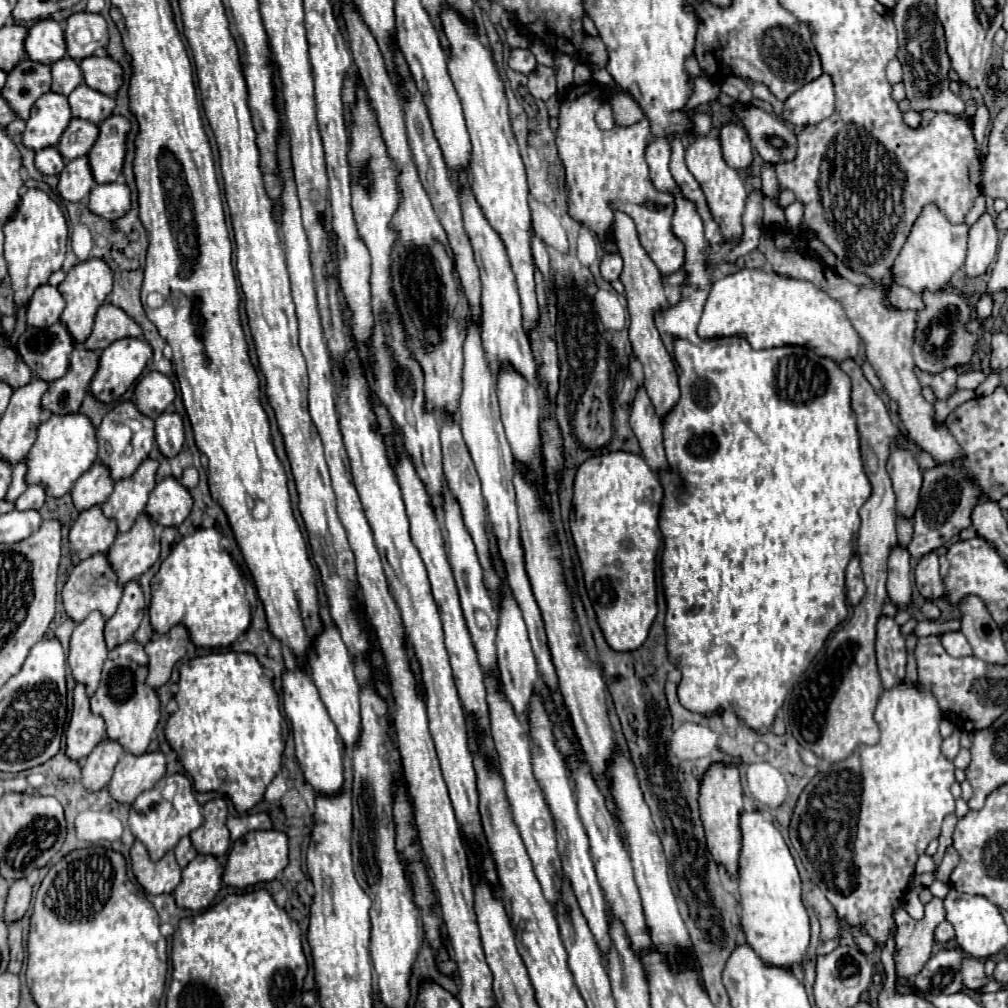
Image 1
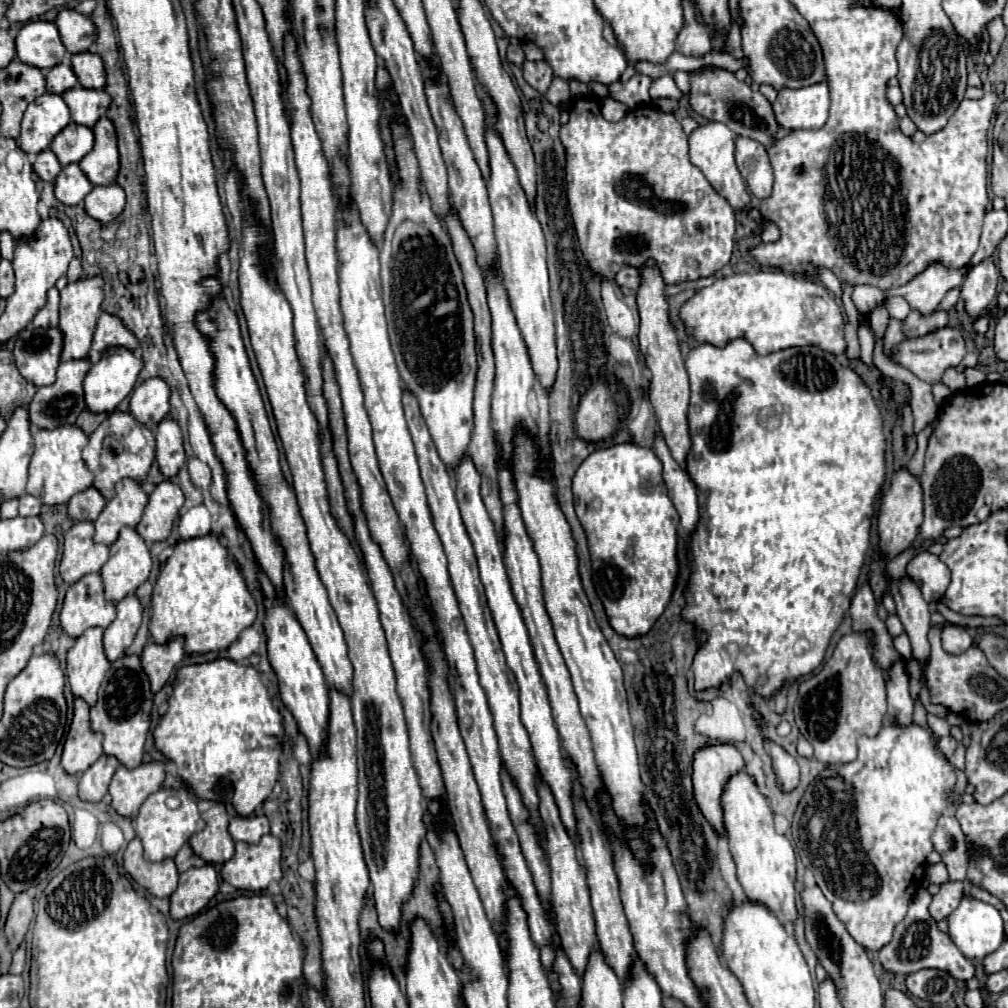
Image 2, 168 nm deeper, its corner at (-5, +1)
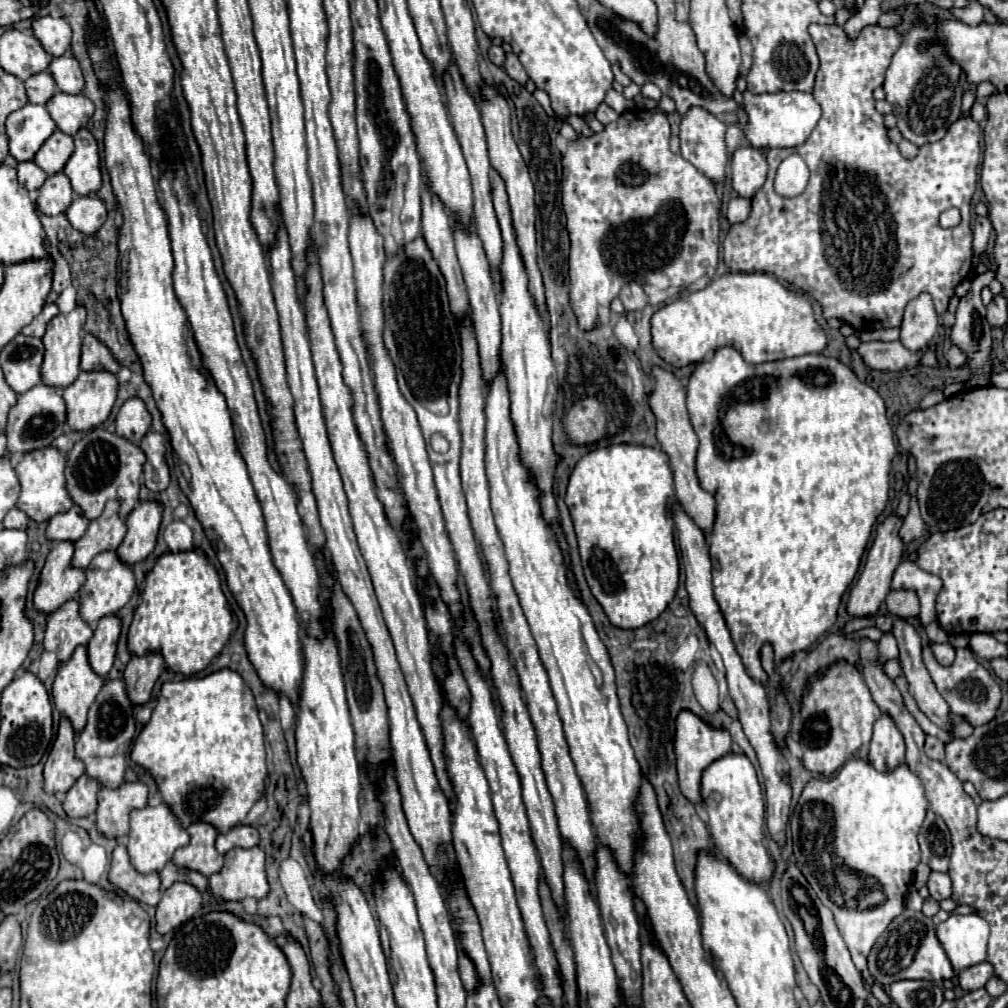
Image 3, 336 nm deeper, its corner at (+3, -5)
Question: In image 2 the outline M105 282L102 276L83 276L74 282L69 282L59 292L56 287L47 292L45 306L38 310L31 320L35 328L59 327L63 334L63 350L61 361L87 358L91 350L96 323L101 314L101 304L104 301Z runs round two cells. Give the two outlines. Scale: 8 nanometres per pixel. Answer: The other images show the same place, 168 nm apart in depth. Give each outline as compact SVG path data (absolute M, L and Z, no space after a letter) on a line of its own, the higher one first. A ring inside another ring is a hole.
M83 276L74 282L68 281L67 286L60 291L59 328L63 334L61 361L88 357L105 297L104 286L102 276Z
M56 287L50 288L45 306L38 310L30 324L35 328L59 327L60 299L59 290Z

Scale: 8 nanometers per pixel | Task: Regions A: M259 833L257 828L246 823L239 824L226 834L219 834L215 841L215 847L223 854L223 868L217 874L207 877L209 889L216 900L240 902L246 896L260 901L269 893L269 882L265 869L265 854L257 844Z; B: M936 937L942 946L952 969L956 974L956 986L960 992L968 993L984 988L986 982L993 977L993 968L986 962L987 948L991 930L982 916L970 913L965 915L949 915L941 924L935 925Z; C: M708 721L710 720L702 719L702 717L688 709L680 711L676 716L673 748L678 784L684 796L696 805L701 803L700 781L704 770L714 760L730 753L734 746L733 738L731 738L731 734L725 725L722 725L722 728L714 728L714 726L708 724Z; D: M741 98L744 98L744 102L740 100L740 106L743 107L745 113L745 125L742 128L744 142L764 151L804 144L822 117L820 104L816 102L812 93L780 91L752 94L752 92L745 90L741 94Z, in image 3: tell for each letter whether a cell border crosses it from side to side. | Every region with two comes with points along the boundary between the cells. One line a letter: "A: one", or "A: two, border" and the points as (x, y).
A: two, border (256, 846), (246, 848), (233, 847), (223, 855)
B: two, border (985, 961), (970, 965), (956, 974)
C: one
D: one

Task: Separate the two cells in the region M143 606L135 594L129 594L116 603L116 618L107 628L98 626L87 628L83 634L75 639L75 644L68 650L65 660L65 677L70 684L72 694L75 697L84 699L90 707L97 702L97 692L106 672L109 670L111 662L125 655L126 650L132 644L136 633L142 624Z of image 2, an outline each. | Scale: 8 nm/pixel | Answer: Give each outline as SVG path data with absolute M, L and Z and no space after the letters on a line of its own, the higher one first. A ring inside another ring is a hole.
M135 594L116 603L116 618L104 629L103 646L109 662L125 655L142 624L143 606Z
M101 627L87 628L83 634L75 639L75 644L68 650L67 658L63 664L65 677L70 684L72 694L84 699L90 707L97 702L97 692L111 664L105 654L103 635L104 629Z

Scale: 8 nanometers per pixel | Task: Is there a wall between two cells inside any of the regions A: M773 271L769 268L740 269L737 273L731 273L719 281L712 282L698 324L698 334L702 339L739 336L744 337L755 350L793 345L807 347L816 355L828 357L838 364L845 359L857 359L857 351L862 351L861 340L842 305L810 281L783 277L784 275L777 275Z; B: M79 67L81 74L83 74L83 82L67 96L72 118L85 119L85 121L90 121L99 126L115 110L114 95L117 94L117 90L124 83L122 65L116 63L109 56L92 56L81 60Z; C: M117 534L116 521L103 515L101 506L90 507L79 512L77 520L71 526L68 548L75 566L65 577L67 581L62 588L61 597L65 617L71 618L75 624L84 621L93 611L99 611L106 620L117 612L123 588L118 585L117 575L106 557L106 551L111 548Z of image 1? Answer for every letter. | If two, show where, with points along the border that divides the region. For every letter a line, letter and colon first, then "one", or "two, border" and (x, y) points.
A: one
B: two, border (83, 82), (92, 88), (113, 96)
C: two, border (105, 553), (97, 552), (84, 558), (75, 566)

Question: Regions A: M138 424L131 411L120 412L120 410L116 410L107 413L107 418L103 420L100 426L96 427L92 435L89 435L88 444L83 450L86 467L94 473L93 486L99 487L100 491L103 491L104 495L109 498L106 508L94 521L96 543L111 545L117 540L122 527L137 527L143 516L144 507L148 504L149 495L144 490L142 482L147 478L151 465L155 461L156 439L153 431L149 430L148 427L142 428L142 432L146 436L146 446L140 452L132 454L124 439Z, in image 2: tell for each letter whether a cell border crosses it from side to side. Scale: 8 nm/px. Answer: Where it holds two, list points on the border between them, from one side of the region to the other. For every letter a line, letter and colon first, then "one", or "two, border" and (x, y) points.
A: two, border (141, 483), (131, 477), (122, 477), (115, 484), (115, 491), (110, 499)

